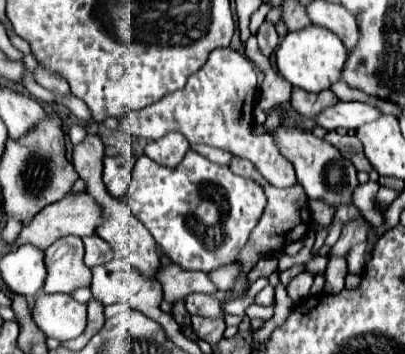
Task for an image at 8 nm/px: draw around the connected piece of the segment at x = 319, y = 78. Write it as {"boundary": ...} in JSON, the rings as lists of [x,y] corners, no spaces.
{"boundary":[[[309,25],[299,31],[291,31],[277,47],[277,67],[279,73],[291,81],[295,87],[301,87],[311,93],[319,93],[329,89],[333,83],[341,79],[341,71],[347,59],[347,49],[341,45],[341,39],[325,27]]]}

